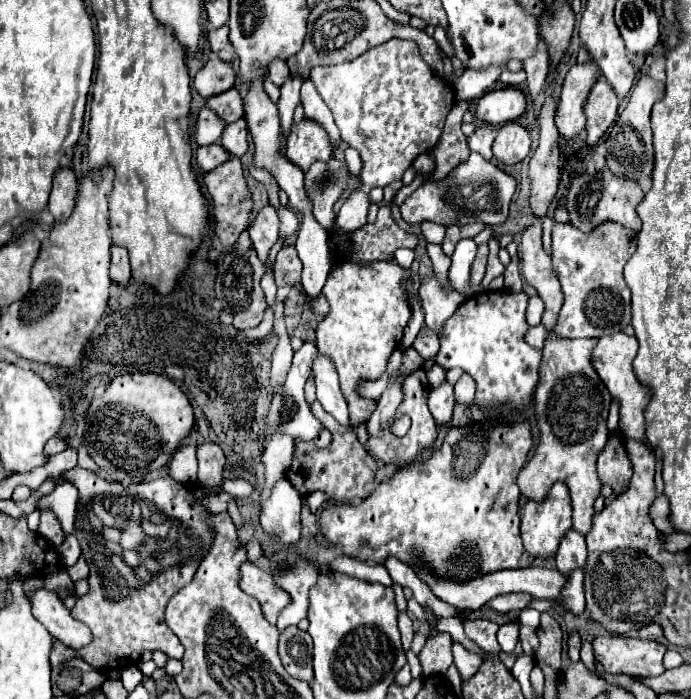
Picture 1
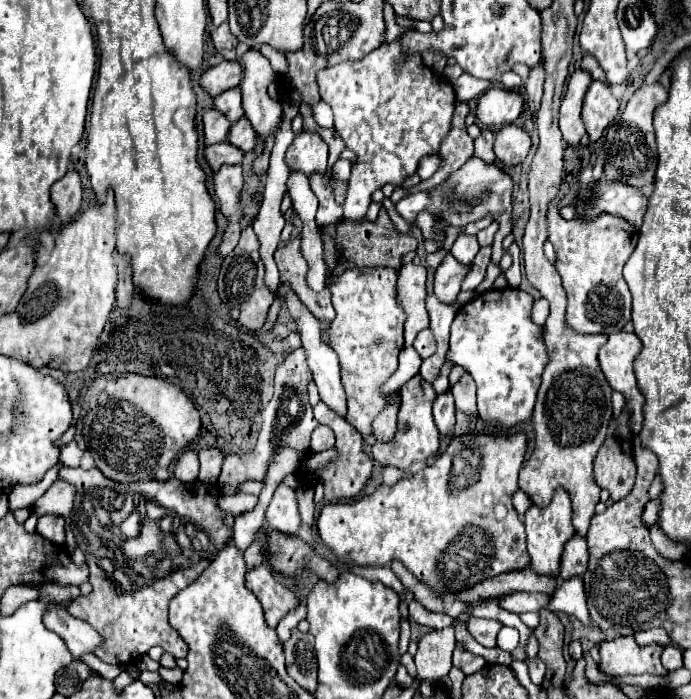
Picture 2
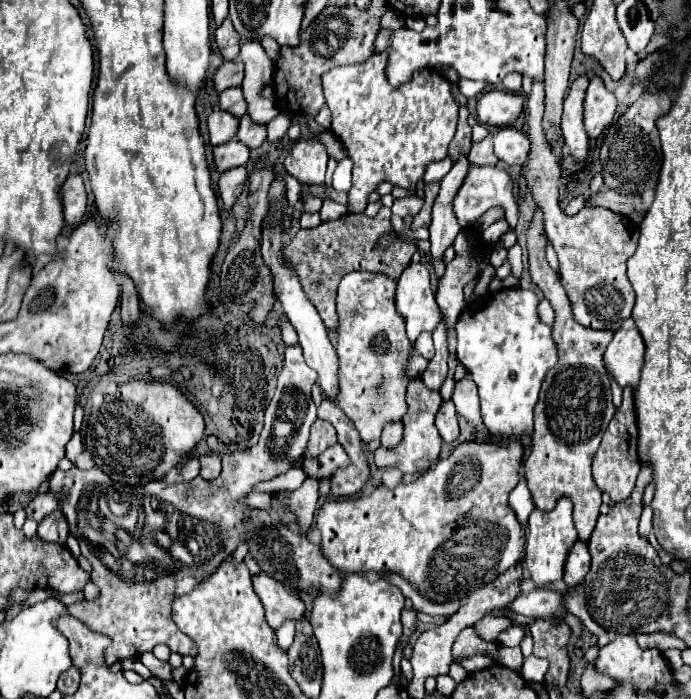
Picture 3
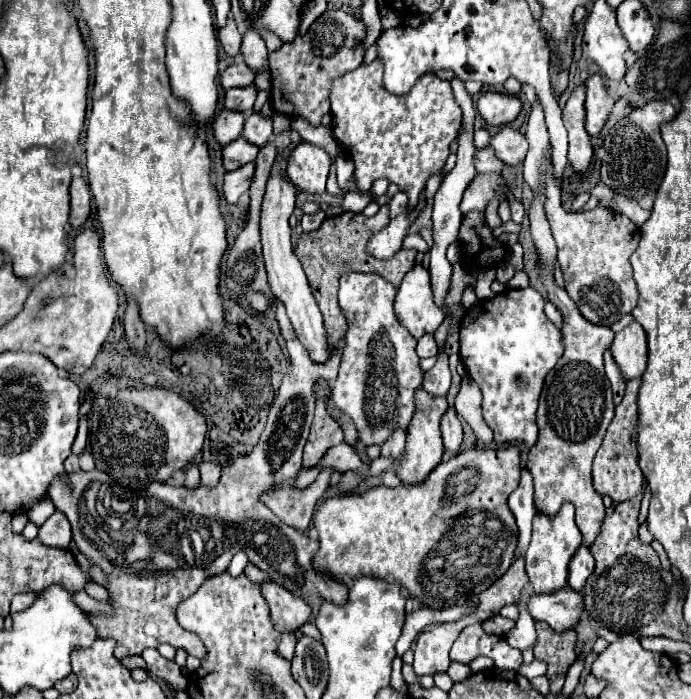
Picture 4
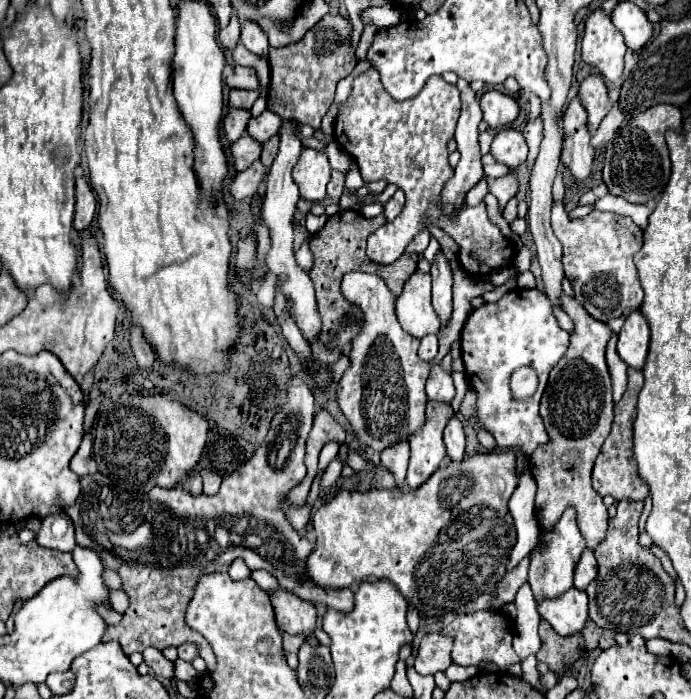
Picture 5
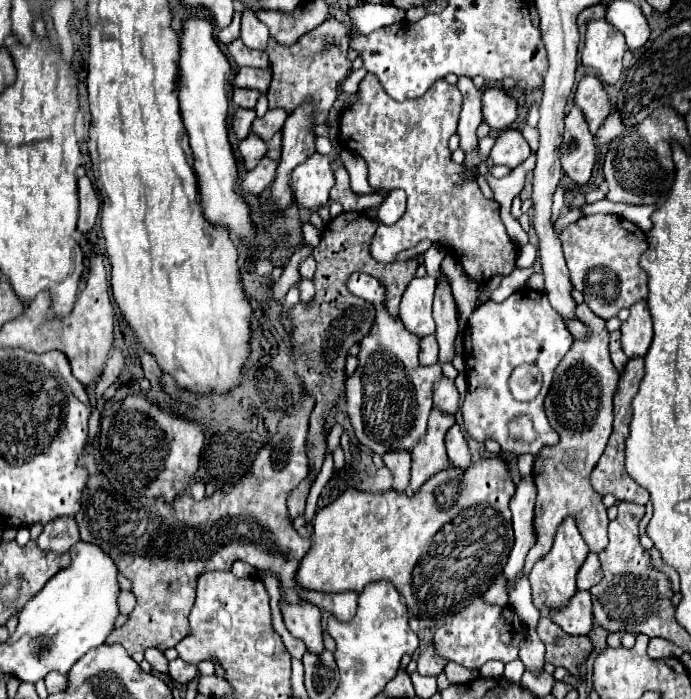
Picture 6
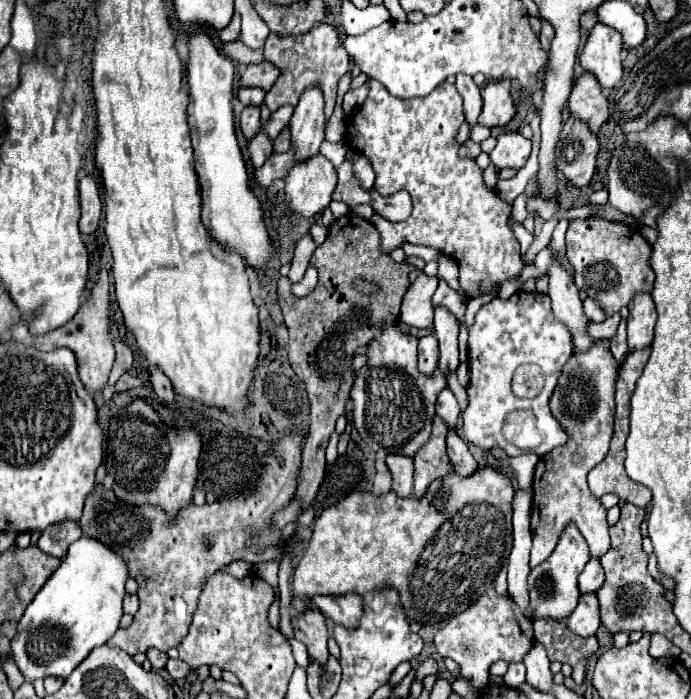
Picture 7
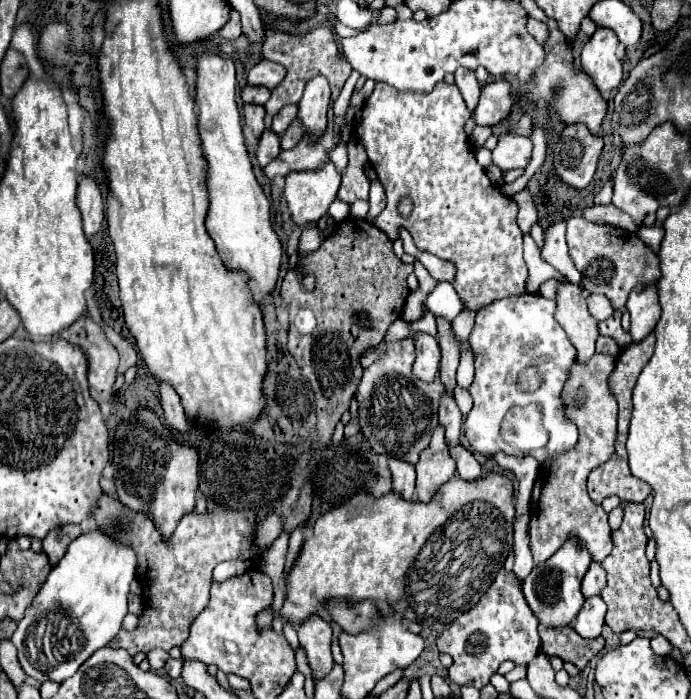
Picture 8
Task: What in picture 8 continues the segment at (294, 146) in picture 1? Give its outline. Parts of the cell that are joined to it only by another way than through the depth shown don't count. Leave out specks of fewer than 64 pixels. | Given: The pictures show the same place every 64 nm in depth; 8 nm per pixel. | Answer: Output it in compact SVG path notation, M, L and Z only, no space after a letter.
M332 162L318 170L290 172L286 176L284 196L296 224L318 222L328 206L336 200L340 188L340 172Z

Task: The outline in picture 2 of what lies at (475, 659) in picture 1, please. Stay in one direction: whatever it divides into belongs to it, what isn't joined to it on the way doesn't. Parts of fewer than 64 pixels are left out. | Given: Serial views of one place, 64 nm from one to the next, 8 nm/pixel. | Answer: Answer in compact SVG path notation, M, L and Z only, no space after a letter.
M454 648L454 666L460 668L466 676L468 674L474 674L478 672L480 668L486 666L486 660L482 656L474 656L474 654L468 654L466 650L462 648Z

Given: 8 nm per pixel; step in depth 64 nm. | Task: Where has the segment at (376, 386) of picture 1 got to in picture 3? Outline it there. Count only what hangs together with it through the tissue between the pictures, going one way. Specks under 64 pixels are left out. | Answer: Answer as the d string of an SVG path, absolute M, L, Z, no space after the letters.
M414 348L411 355L408 356L408 364L404 368L404 374L410 376L410 378L416 378L416 376L420 376L426 370L426 364L428 364L428 360L420 356Z

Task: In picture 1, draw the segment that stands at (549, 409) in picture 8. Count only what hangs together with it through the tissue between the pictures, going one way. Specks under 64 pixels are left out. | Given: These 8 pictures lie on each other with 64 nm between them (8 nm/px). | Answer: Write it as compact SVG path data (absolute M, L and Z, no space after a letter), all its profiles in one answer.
M482 292L470 296L452 318L444 322L440 330L440 350L436 364L444 370L462 368L476 384L476 404L494 406L498 402L510 402L526 408L532 402L534 388L538 384L538 366L542 352L524 342L528 324L524 320L528 296L524 292Z

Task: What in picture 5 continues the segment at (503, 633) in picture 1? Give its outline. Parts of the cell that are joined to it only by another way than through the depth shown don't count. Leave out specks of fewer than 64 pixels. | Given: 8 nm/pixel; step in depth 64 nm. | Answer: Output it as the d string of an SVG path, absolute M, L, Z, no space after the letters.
M524 584L518 590L514 604L518 608L518 618L514 620L516 640L512 640L512 646L520 658L526 658L540 650L540 636L538 636L540 616L536 614L536 600L528 584Z

